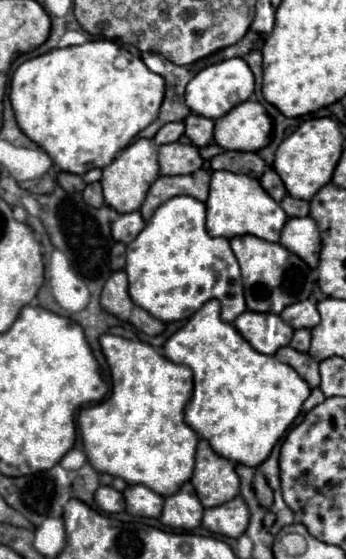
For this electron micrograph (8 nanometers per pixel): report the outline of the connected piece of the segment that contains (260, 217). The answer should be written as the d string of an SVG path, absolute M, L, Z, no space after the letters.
M226 170L212 172L210 180L210 198L206 200L208 218L206 218L206 230L210 236L224 236L234 238L242 234L252 234L268 242L278 242L282 226L286 224L288 216L280 208L278 202L272 200L260 186L256 178L250 178L246 174L234 174Z

